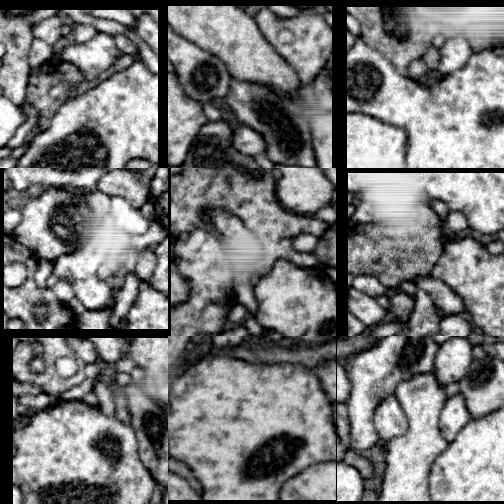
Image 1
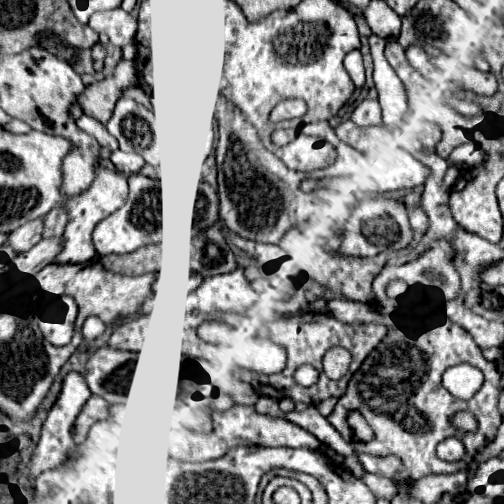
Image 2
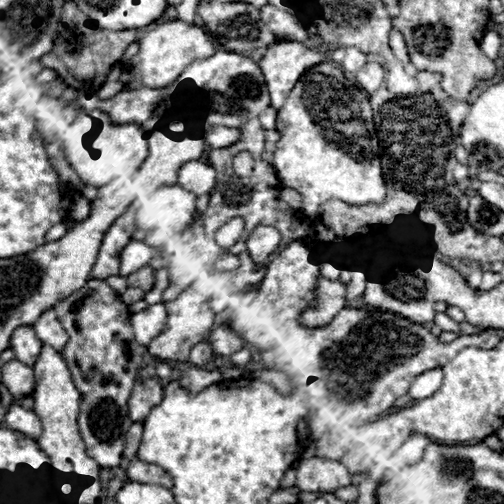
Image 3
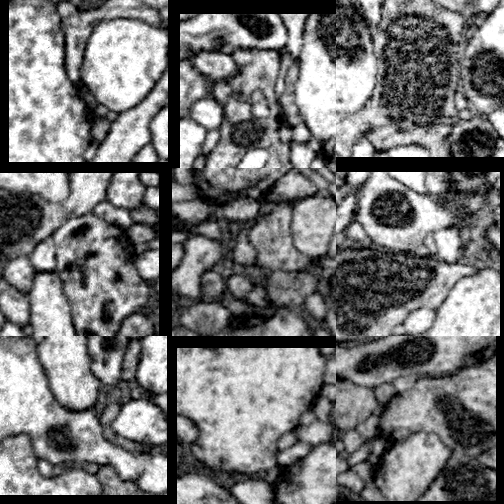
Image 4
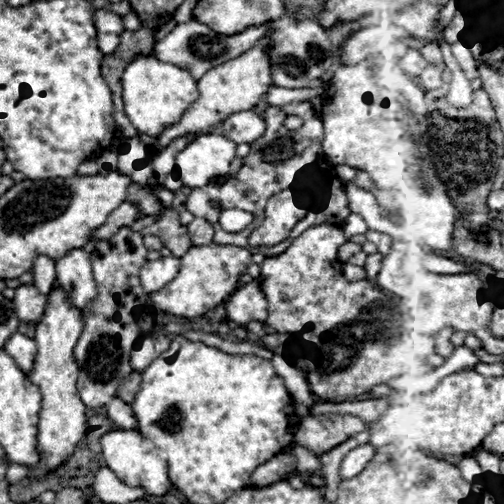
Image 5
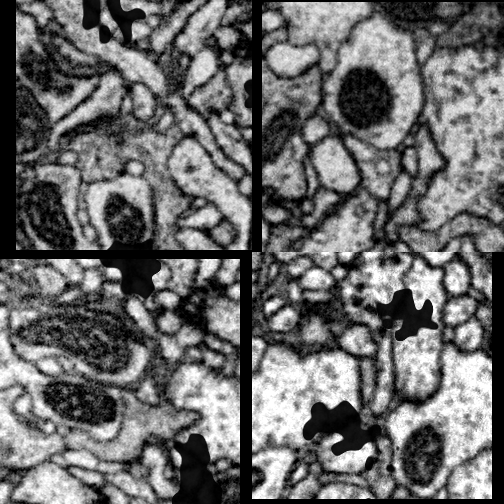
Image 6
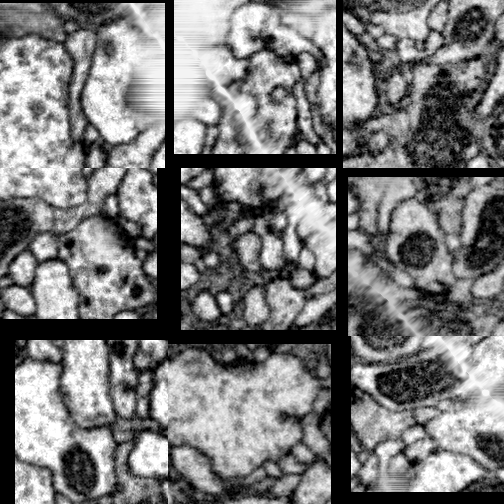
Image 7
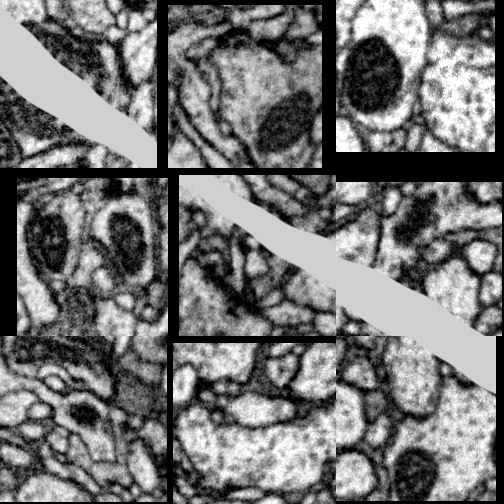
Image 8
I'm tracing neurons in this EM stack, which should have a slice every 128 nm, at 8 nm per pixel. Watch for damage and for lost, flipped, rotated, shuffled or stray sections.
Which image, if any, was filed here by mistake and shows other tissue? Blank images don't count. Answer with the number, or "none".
2

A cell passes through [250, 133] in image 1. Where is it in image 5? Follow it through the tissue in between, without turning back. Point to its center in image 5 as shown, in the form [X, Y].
[244, 127]

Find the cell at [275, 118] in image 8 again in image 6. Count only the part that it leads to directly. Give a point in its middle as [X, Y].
[272, 142]

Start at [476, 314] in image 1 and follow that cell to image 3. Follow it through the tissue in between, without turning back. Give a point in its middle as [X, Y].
[3, 295]

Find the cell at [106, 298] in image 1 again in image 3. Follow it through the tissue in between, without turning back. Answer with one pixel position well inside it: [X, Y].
[406, 285]

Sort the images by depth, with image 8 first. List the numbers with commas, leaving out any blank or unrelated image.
8, 6, 7, 4, 3, 5, 1

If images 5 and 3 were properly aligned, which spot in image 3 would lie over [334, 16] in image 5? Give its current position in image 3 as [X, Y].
[267, 50]

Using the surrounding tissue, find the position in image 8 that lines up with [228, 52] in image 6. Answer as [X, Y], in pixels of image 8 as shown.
[225, 52]

